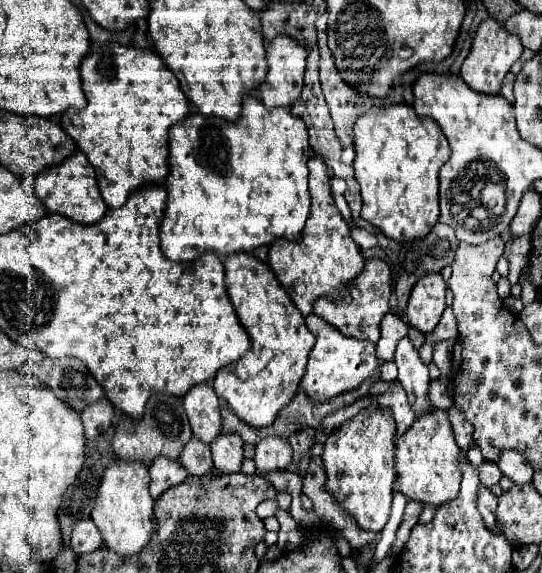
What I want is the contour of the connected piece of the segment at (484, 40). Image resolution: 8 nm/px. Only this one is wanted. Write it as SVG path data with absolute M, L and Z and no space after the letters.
M487 18L485 22L481 22L475 38L473 38L473 46L469 56L463 62L461 68L461 78L465 80L465 84L481 94L501 94L501 84L505 74L511 70L511 66L519 60L523 52L521 40L513 34L509 34L497 20Z

